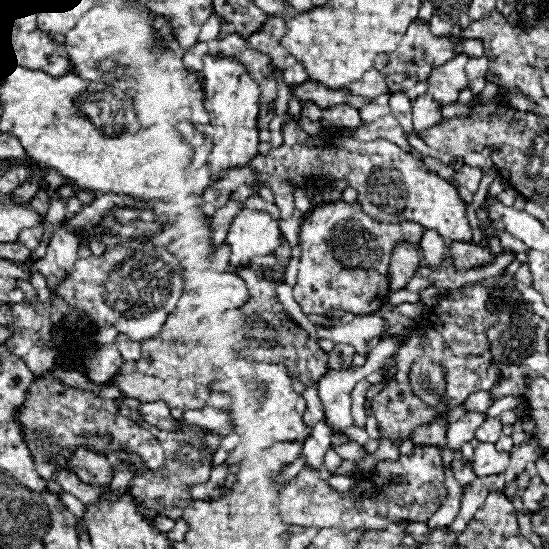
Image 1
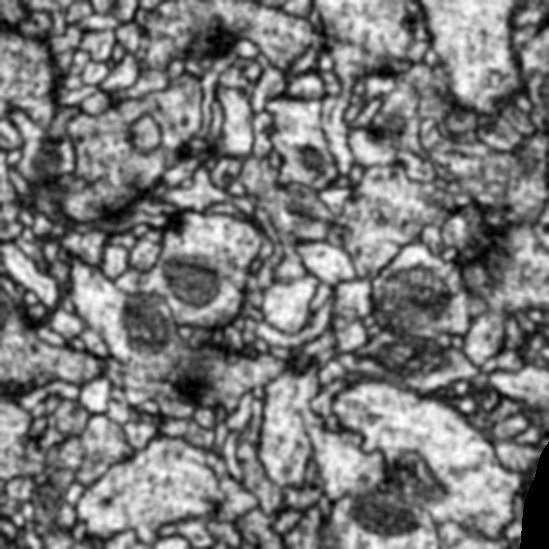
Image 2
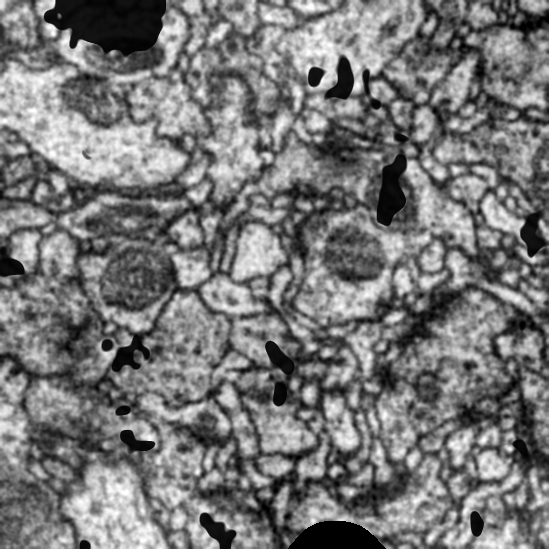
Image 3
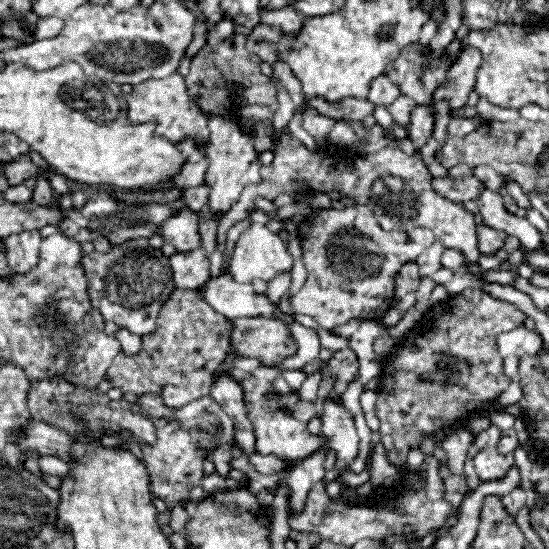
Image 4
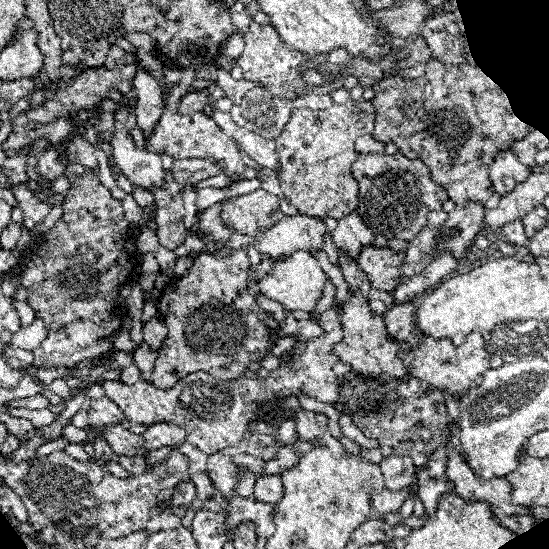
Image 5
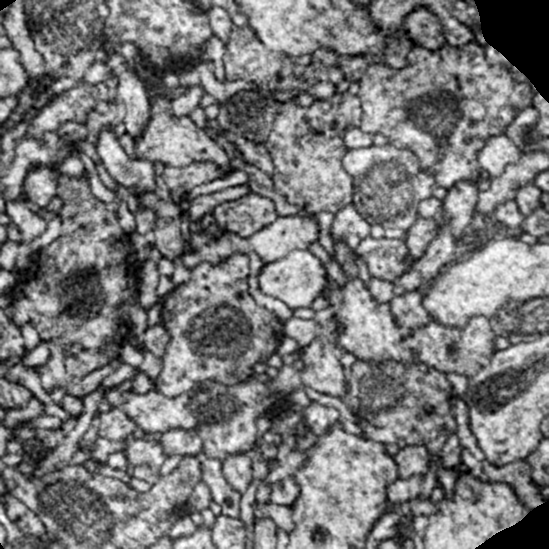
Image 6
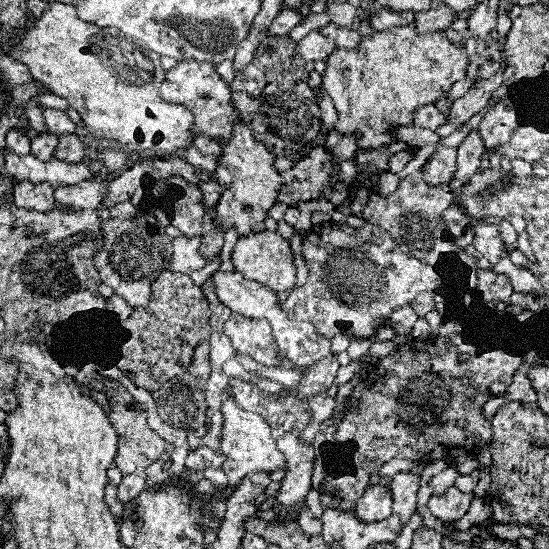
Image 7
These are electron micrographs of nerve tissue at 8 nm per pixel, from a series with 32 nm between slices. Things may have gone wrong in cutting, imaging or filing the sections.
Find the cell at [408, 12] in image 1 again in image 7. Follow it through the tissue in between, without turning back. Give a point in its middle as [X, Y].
[380, 85]

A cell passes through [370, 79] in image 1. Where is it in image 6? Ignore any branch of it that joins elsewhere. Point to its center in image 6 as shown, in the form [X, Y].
[283, 493]

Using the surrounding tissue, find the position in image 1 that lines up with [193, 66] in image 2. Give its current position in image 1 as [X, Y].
[392, 456]

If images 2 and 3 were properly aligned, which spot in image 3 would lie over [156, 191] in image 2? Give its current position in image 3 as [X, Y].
[407, 333]

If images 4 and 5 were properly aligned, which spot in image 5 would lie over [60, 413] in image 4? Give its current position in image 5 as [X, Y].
[394, 49]

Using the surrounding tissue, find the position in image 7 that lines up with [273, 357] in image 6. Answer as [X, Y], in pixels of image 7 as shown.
[336, 219]

